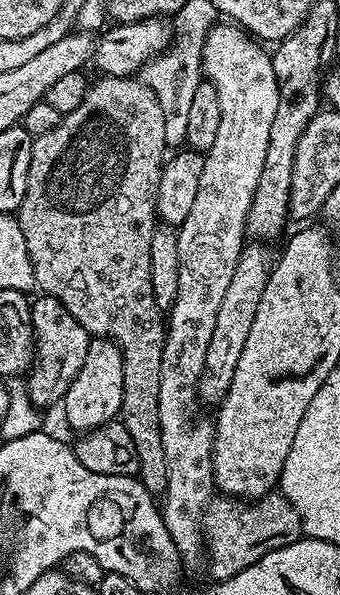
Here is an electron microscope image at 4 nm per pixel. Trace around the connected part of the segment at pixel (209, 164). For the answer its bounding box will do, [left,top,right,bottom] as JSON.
[159,22,279,569]

